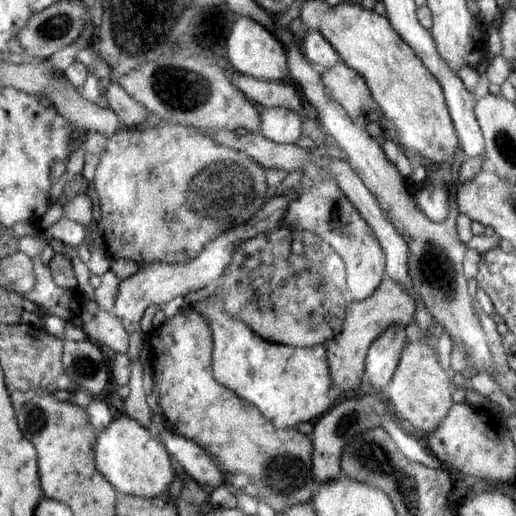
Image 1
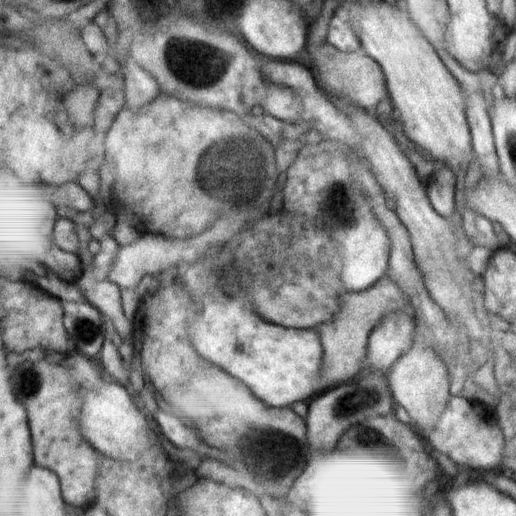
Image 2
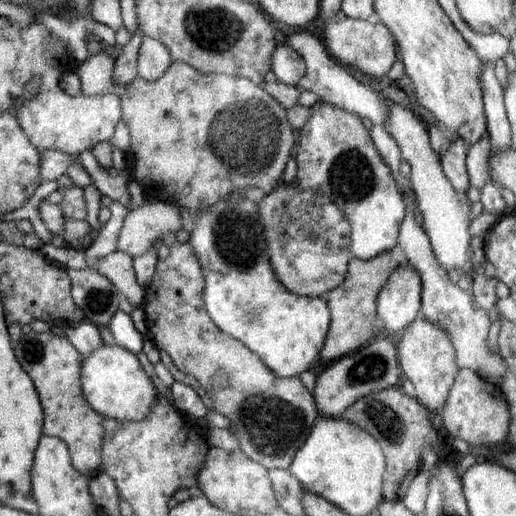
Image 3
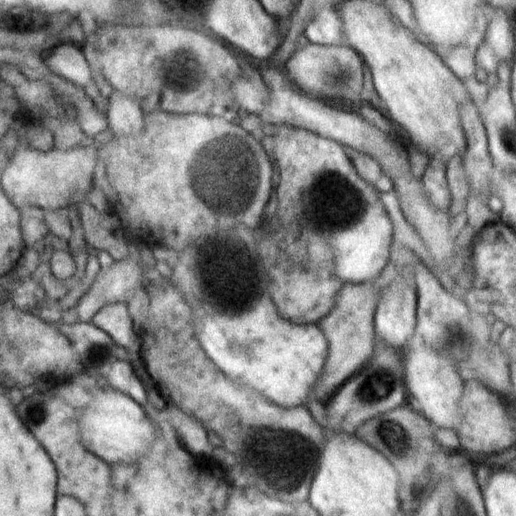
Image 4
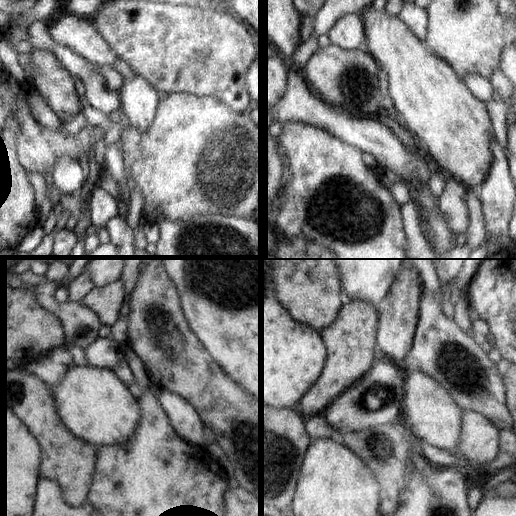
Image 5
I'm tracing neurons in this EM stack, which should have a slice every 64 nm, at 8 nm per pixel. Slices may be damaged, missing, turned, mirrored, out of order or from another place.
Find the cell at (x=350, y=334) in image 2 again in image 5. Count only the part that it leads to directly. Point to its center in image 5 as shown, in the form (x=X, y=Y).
(x=351, y=342)

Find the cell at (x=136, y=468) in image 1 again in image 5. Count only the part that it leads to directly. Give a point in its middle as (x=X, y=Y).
(x=93, y=403)

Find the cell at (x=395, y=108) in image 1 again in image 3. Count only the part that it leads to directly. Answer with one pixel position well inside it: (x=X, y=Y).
(x=448, y=73)

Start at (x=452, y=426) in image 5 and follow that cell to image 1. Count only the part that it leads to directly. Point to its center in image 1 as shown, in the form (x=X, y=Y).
(x=421, y=391)

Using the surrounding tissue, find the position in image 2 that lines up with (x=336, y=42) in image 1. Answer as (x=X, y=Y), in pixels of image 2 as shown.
(x=356, y=29)

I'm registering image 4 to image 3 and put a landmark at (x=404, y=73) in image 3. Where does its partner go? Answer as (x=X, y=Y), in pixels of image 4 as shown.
(x=375, y=92)

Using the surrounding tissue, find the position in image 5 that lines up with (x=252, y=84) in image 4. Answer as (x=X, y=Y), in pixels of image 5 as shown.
(x=277, y=77)

